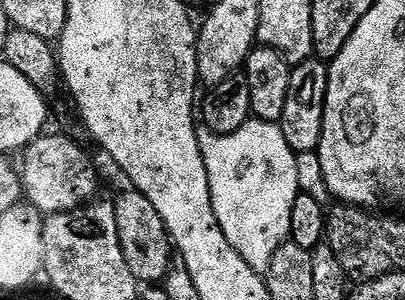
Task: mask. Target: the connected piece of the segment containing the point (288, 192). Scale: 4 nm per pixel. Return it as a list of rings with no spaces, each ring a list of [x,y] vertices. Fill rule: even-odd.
[[[250,117],[230,134],[219,134],[208,128],[197,135],[205,161],[211,204],[223,236],[243,256],[252,270],[264,272],[271,256],[290,237],[293,205],[299,197],[297,154],[289,147],[280,125]]]

